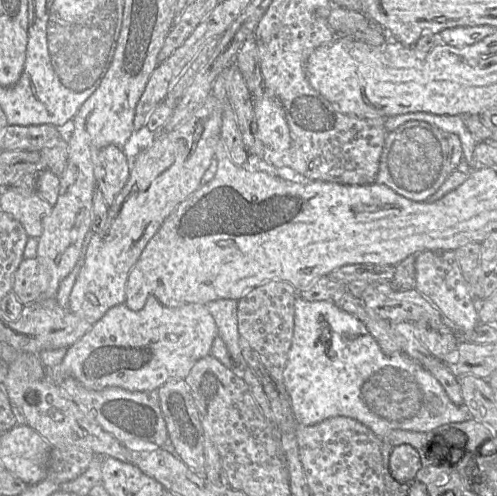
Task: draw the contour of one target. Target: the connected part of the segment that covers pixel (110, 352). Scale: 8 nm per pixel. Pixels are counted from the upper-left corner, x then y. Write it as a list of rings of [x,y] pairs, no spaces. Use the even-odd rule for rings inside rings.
[[[150,295],[141,310],[131,310],[124,303],[107,310],[85,335],[67,348],[60,370],[91,390],[120,387],[132,392],[157,391],[171,379],[185,379],[199,359],[211,354],[212,343],[218,335],[218,327],[206,305],[168,307]]]

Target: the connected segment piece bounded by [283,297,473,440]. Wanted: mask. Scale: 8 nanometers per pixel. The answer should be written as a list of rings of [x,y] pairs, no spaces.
[[[296,298],[294,334],[283,381],[300,426],[311,426],[332,417],[350,417],[368,427],[382,440],[392,430],[430,432],[446,424],[473,419],[467,407],[454,404],[437,378],[422,365],[405,354],[386,355],[357,317],[330,300]]]

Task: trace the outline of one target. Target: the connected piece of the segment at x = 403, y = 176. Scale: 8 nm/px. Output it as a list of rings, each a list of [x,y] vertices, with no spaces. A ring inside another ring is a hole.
[[[412,120],[397,129],[386,129],[386,136],[375,183],[391,188],[399,195],[427,202],[445,182],[451,172],[451,150],[444,131],[434,125]]]

